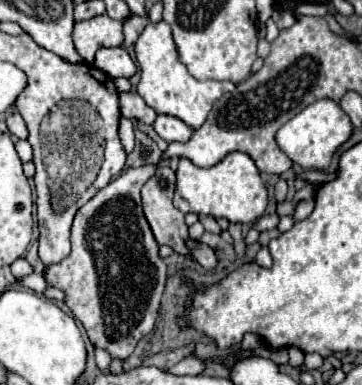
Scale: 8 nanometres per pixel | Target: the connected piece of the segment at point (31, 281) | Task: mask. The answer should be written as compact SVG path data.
M30 274L30 276L24 276L24 278L20 278L18 282L20 282L22 286L26 286L26 288L34 290L36 294L42 294L42 292L48 288L44 274Z

